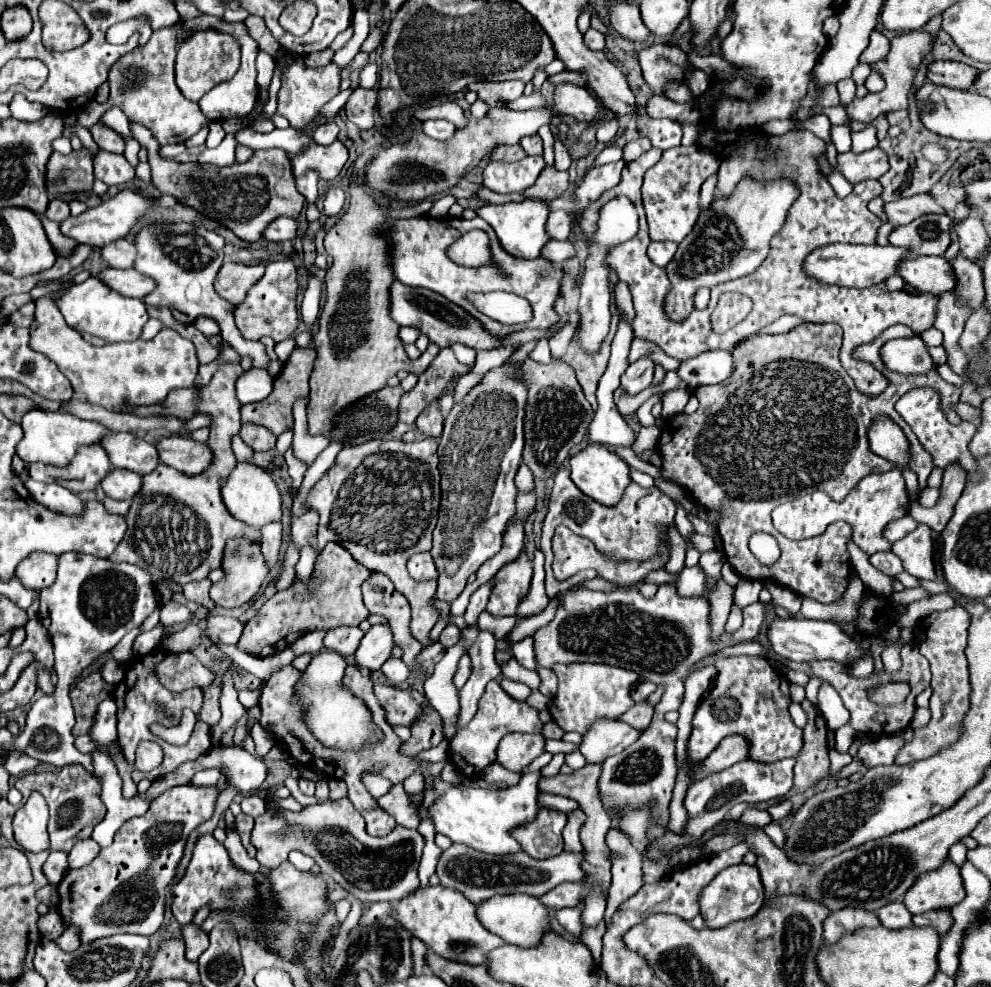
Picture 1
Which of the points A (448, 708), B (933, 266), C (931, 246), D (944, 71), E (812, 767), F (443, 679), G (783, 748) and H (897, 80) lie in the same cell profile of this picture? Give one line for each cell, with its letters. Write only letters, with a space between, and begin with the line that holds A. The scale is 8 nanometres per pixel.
A F
B
C
D
E
G
H

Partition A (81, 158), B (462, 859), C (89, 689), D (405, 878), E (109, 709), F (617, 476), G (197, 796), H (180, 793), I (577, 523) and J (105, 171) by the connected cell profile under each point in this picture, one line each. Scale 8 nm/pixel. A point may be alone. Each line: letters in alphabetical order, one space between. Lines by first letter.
A
B
C
D
E
F
G H
I
J

